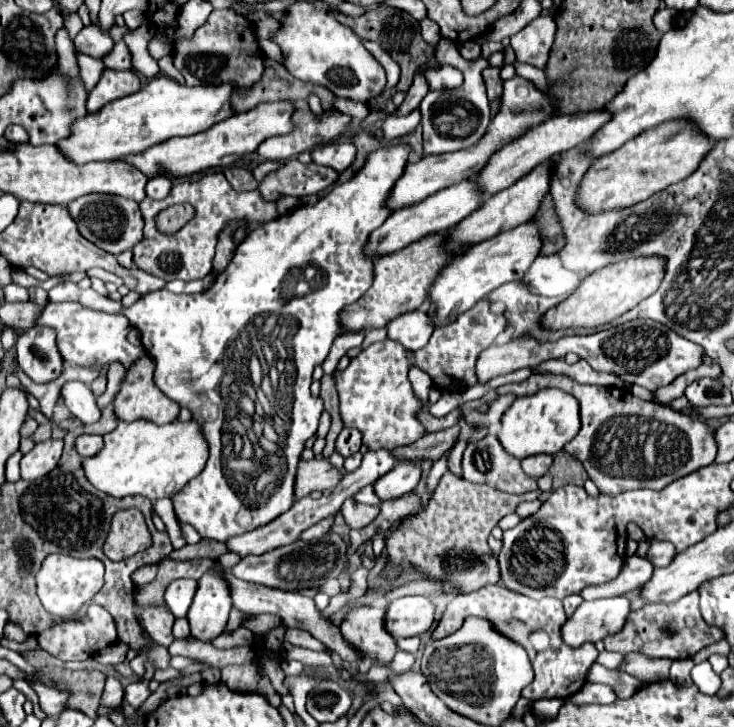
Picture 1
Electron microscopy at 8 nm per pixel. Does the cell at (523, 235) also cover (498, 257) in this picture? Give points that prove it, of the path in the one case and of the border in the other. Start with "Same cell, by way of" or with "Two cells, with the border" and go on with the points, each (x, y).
Same cell, by way of (507, 260)

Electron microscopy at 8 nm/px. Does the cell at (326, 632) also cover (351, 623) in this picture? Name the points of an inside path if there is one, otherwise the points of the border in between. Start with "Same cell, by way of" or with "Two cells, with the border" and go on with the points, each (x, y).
Two cells, with the border (338, 622), (343, 637), (345, 638), (345, 641), (347, 643), (350, 643), (363, 656), (363, 660), (355, 667)

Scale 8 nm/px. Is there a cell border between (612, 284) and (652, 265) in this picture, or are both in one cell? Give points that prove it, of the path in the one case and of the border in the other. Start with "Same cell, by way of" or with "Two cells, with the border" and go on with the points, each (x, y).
Same cell, by way of (632, 276)

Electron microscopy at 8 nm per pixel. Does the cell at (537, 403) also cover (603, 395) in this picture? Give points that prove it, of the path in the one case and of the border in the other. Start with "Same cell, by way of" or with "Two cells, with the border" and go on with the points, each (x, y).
Two cells, with the border (517, 397), (535, 394), (544, 388), (559, 388), (576, 398), (579, 406), (581, 428), (578, 435), (572, 438), (564, 446), (564, 449)

